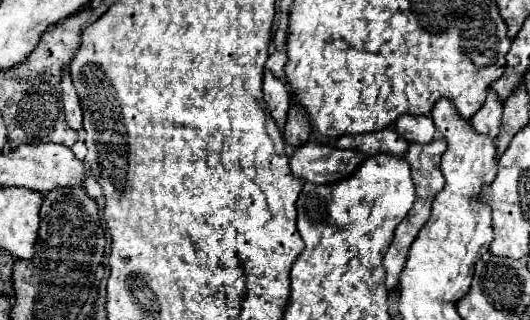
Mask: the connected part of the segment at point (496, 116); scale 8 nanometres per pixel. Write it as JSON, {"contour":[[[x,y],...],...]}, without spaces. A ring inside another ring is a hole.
{"contour":[[[490,90],[484,106],[474,114],[474,118],[470,120],[470,124],[472,124],[472,128],[474,128],[478,134],[486,134],[486,136],[490,136],[490,138],[496,138],[496,136],[498,136],[498,130],[500,130],[500,118],[502,118],[500,100],[498,100],[498,96]]]}

